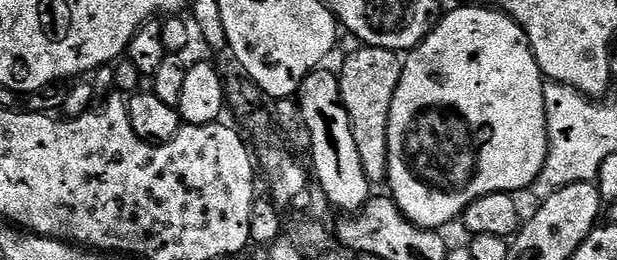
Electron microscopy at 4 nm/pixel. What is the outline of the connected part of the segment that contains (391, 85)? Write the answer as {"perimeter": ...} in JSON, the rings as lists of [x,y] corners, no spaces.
{"perimeter":[[[356,47],[356,52],[347,56],[343,69],[338,69],[339,93],[343,99],[345,110],[349,114],[349,126],[353,130],[353,138],[357,142],[357,155],[361,158],[361,166],[371,179],[372,185],[382,185],[387,179],[389,170],[389,110],[393,106],[393,94],[397,94],[397,86],[401,82],[403,60],[400,53],[384,48]]]}

